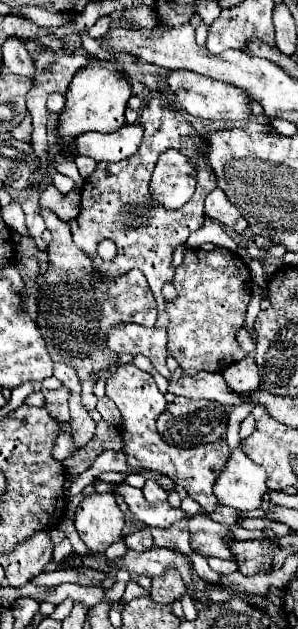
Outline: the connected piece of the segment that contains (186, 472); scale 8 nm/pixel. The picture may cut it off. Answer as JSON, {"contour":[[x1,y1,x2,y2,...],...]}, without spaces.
{"contour":[[125,364,121,368,117,368,115,374,111,374,111,378,107,380,107,396,117,404,117,408,121,410,125,422,123,422,123,440,125,440,125,456,129,466,139,466,139,468,147,468,147,470,155,470,161,474,167,474,171,480,175,482,183,482,179,486,183,486,187,490,187,494,199,502,207,514,211,514,215,510,215,506,219,504,211,486,215,484,215,478,219,476,219,470,223,470,223,466,227,464,227,456,229,456,229,448,225,440,217,440,205,446,195,446,195,448,175,448,169,446,157,432,157,416,167,408,167,400,163,396,163,392,159,392,155,380,151,374,139,370,133,364]]}

